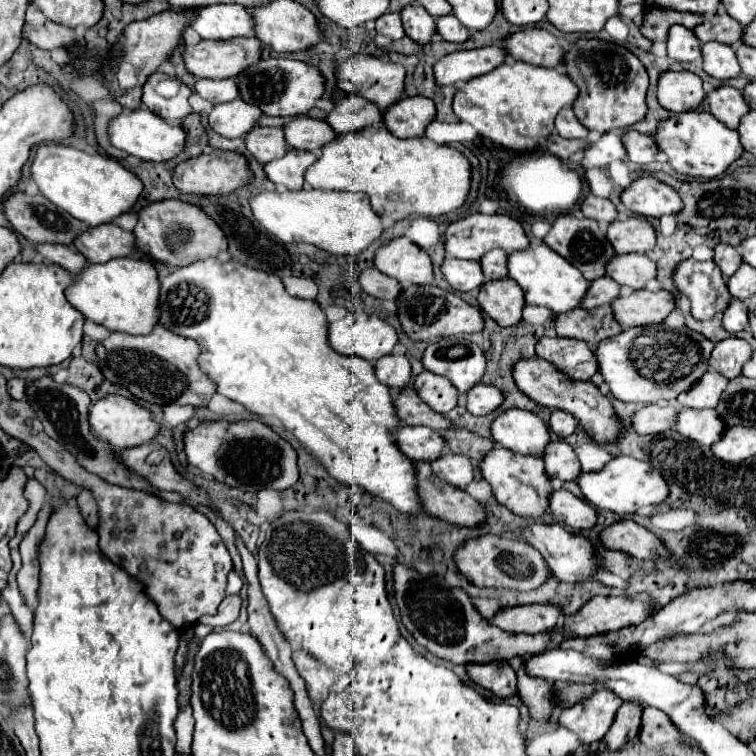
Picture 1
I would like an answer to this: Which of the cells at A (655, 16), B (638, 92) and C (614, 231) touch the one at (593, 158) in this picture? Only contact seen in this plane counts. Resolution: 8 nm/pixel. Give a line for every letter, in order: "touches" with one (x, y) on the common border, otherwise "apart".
A: apart
B: touches (607, 131)
C: apart

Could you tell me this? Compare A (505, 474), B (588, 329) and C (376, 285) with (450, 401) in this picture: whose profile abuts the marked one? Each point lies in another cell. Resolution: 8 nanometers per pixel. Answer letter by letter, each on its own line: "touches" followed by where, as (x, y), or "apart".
A: apart
B: apart
C: apart

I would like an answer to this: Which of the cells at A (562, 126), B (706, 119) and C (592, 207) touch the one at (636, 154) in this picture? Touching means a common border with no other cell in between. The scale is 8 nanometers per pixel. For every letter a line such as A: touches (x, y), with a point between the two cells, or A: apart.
A: apart
B: touches (654, 143)
C: apart

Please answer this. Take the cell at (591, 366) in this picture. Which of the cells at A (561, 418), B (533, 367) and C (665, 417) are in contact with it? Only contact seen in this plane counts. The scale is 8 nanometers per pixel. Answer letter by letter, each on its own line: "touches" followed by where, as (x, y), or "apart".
A: apart
B: touches (560, 370)
C: apart

